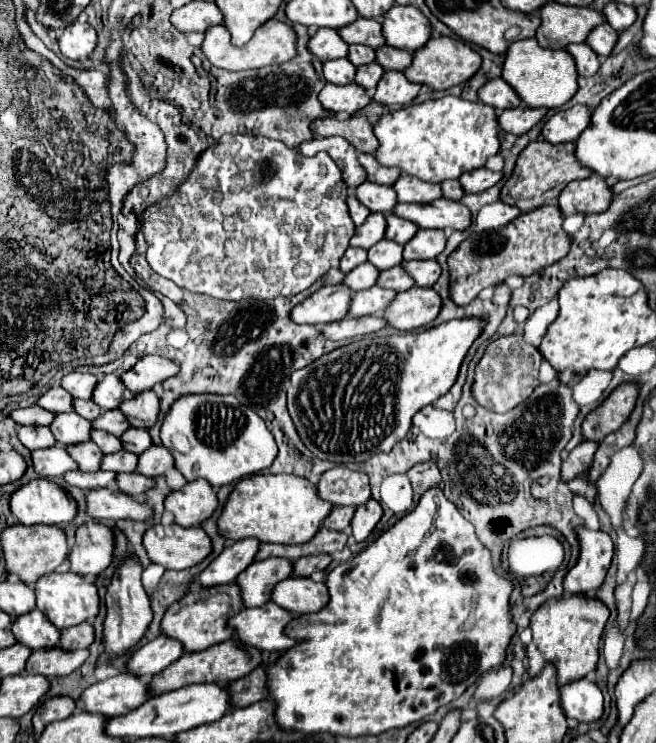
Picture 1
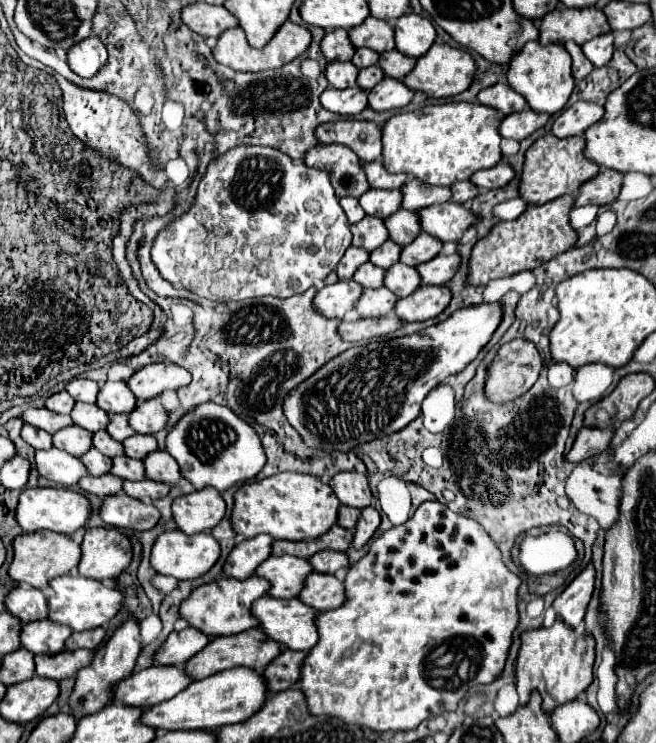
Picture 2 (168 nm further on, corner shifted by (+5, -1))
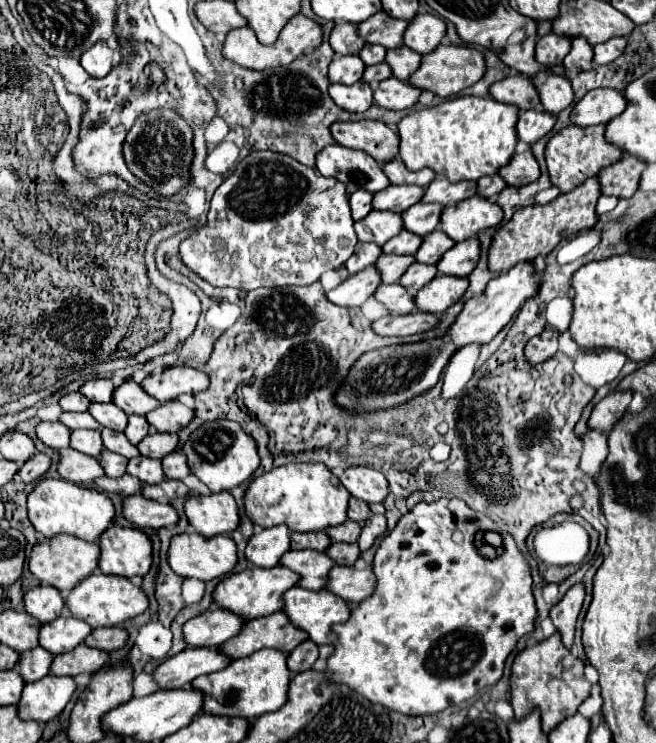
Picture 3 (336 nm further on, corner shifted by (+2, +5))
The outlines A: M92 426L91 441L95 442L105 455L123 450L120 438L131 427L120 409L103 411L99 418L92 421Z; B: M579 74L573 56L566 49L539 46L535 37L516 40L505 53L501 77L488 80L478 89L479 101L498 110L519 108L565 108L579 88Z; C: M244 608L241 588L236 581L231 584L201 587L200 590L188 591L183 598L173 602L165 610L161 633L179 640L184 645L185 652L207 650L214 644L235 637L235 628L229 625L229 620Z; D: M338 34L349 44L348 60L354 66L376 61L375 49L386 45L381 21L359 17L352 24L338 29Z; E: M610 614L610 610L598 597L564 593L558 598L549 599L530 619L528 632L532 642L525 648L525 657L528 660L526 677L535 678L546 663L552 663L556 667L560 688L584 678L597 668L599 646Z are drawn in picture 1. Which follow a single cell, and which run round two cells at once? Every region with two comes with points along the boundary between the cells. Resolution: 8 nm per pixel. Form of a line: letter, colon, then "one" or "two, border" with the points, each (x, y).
A: two, border (93, 429), (104, 429), (119, 438)
B: two, border (500, 77), (514, 90), (524, 105)
C: one
D: two, border (349, 45), (361, 43), (369, 45), (374, 49)
E: one

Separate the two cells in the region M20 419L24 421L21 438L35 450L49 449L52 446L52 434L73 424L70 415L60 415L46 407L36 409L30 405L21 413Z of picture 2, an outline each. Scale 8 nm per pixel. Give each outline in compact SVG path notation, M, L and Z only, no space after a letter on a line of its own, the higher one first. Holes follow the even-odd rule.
M30 405L21 413L20 419L23 419L24 424L33 425L50 434L55 434L59 429L73 424L70 415L60 415L49 411L46 407L36 409Z
M23 424L20 434L23 441L29 444L32 449L46 450L52 446L52 434L38 429L38 427L33 427L33 425Z

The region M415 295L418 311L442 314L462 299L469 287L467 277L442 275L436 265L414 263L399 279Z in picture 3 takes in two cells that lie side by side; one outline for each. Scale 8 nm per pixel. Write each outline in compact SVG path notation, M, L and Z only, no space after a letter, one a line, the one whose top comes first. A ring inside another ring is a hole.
M417 262L408 267L408 270L400 277L399 283L416 296L422 287L425 287L436 277L436 274L439 274L436 265Z
M436 274L415 296L418 311L442 314L462 299L468 289L468 278Z

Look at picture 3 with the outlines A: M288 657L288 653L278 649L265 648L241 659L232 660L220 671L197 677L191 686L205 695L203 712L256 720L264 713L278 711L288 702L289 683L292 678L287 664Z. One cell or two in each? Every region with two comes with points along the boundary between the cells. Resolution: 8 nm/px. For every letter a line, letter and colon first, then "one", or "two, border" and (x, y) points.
A: one

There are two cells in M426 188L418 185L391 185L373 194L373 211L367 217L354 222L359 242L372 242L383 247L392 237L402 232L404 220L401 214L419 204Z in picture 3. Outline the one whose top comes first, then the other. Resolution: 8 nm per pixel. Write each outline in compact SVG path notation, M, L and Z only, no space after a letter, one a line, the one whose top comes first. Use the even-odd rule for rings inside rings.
M391 185L373 194L372 207L377 211L404 214L413 205L419 204L426 188L418 185Z
M373 210L367 217L354 222L354 230L359 242L372 242L383 247L392 237L404 229L401 214Z

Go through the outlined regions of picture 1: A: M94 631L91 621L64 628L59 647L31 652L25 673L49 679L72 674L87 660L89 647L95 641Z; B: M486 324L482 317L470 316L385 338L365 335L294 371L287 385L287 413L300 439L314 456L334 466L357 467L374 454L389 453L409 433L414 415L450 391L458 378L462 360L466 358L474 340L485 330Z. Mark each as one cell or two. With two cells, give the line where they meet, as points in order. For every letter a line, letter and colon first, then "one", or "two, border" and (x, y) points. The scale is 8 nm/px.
A: two, border (59, 647), (68, 650), (88, 649)
B: one

